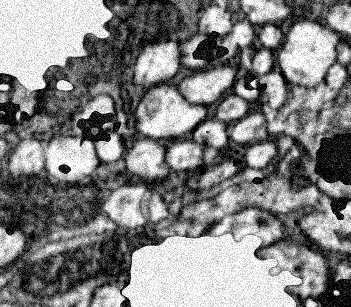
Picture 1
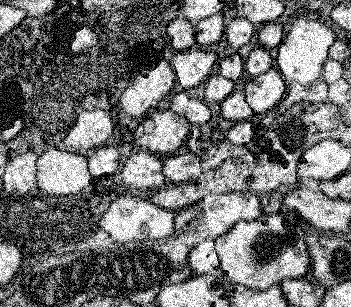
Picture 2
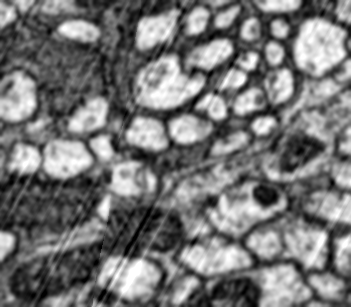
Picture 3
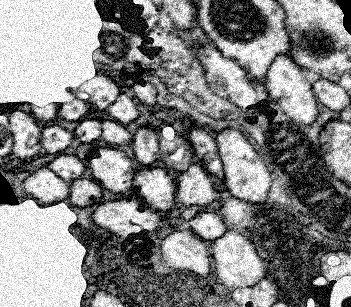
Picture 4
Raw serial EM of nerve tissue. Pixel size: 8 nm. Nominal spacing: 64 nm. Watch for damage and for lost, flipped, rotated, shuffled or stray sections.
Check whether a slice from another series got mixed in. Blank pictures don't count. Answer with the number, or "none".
none

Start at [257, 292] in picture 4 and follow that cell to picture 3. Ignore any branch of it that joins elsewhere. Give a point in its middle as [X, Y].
[25, 159]

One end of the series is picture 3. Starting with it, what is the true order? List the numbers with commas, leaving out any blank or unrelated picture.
3, 1, 2, 4

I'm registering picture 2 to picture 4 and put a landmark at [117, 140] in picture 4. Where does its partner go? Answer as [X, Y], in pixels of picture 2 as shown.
[209, 91]

